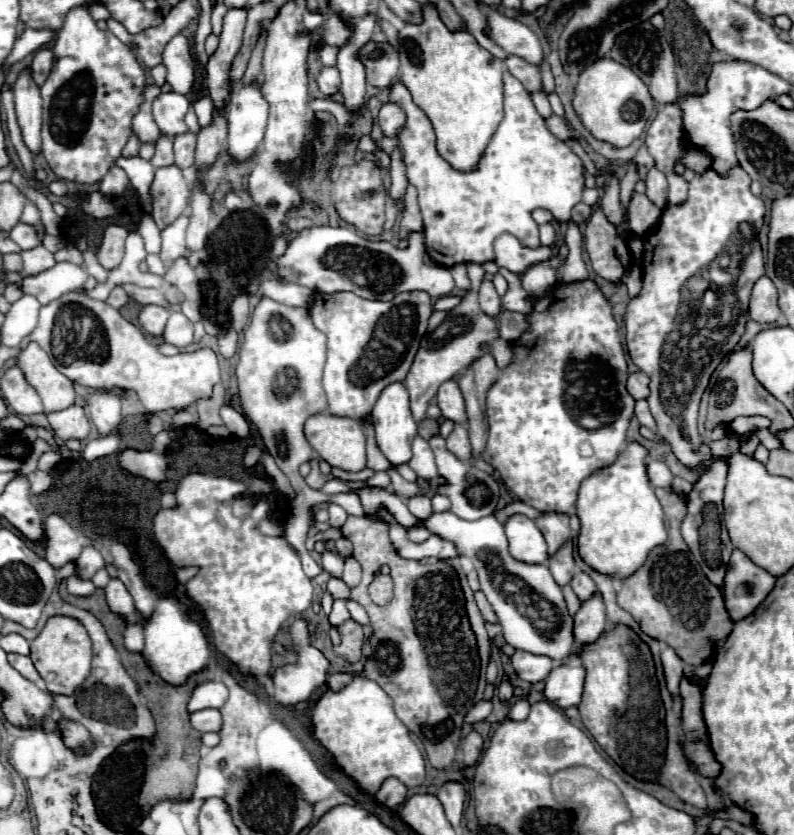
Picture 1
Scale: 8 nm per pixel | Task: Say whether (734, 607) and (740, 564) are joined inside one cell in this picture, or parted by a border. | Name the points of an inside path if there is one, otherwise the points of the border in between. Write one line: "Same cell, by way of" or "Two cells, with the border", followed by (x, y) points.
Same cell, by way of (732, 586)

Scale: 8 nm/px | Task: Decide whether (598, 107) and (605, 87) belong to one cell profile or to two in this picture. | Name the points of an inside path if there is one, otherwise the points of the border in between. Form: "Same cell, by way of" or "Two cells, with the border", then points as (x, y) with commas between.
Same cell, by way of (604, 97)

